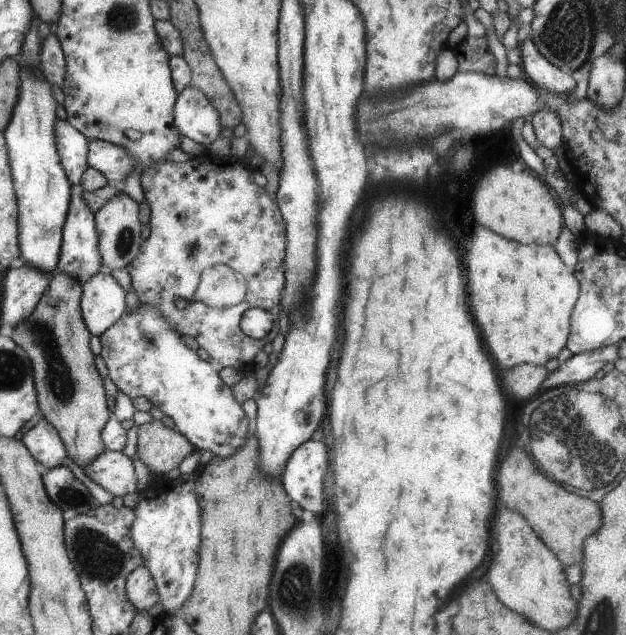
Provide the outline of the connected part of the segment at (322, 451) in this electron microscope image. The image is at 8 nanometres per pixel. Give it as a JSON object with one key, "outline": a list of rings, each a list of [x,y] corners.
{"outline":[[[319,441],[302,442],[287,458],[280,474],[286,496],[301,508],[319,514],[323,510],[323,476],[327,468],[327,448]]]}

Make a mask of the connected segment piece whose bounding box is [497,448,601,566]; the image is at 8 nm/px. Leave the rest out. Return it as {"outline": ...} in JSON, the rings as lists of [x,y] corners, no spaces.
{"outline":[[[513,448],[499,464],[497,486],[499,506],[519,513],[563,566],[581,562],[583,540],[601,526],[601,512],[597,504],[571,494],[559,483],[551,482],[533,466],[530,455],[521,448]]]}

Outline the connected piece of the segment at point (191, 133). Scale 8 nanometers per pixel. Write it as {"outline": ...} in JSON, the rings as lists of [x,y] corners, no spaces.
{"outline":[[[191,86],[183,88],[177,93],[173,110],[173,122],[180,135],[204,147],[218,138],[219,114],[200,90]]]}

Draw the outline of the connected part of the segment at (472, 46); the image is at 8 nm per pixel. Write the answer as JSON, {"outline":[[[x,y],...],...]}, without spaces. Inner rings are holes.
{"outline":[[[465,37],[452,49],[457,63],[457,71],[476,72],[485,76],[495,75],[495,57],[488,49],[487,39]]]}

